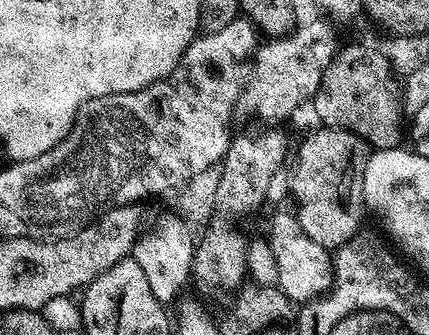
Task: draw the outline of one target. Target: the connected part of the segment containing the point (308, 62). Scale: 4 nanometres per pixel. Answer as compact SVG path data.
M321 18L311 22L308 26L302 26L279 37L269 39L269 44L264 43L257 49L254 63L250 68L250 79L246 85L247 91L252 92L256 104L264 112L273 112L276 116L284 116L292 112L303 100L311 101L316 95L318 86L322 82L322 74L330 66L330 62L336 57L338 43L336 44L336 32L328 18Z

